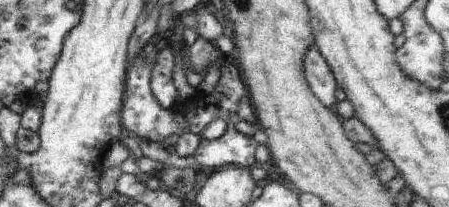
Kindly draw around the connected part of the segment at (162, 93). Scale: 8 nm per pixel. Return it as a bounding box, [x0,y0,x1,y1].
[150,46,179,108]

